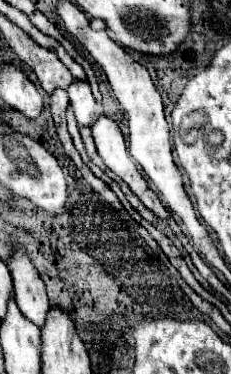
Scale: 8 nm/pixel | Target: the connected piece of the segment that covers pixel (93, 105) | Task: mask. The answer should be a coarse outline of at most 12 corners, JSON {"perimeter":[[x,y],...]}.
{"perimeter":[[75,81],[67,89],[79,127],[91,127],[101,107],[89,83]]}

